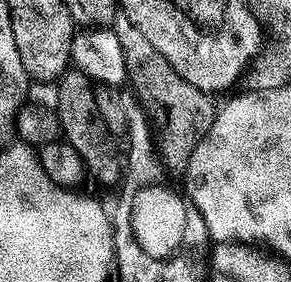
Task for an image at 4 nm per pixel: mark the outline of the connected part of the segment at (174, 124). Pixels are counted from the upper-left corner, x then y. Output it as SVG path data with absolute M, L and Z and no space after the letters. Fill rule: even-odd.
M126 18L116 19L113 31L124 52L129 88L138 101L142 115L147 115L148 122L155 127L153 143L159 160L168 169L186 169L197 142L215 121L217 108L211 105L212 97L197 86L185 82L185 78L181 78L181 74L177 74L177 70L173 70L173 66L169 66L169 62L165 62L165 58L161 58L161 54L157 54L149 42L145 42L145 38Z

